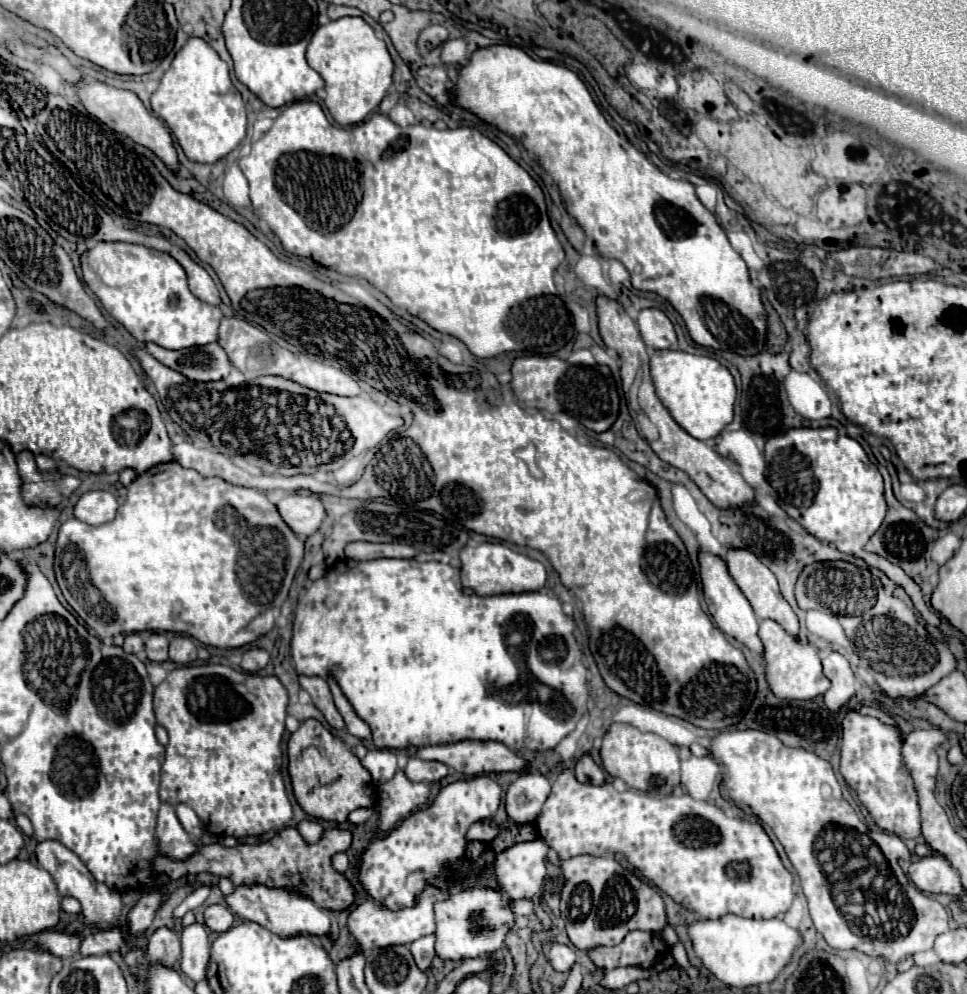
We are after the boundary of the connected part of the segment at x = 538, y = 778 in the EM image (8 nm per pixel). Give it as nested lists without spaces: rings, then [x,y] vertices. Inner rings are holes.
[[[524,772],[506,790],[506,812],[516,824],[532,824],[548,798],[550,782],[540,772]]]

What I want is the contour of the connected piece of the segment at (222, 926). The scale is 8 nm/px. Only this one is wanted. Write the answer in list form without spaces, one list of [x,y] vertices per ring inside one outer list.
[[[214,904],[214,906],[208,906],[206,912],[204,912],[204,924],[206,928],[210,928],[212,932],[226,932],[234,922],[234,914],[230,912],[228,906],[222,906],[222,904]]]

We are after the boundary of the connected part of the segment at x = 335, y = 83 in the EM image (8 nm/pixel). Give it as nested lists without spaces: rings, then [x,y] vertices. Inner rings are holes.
[[[344,16],[320,26],[308,44],[306,60],[324,78],[324,102],[340,126],[362,122],[370,112],[374,112],[374,108],[378,108],[392,84],[394,62],[388,54],[388,48],[362,18]]]

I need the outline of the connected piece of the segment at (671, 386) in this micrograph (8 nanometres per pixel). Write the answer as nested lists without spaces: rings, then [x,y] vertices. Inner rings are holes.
[[[660,350],[650,358],[650,376],[662,404],[690,436],[708,440],[718,436],[732,422],[736,386],[728,368],[718,360],[682,350]]]

